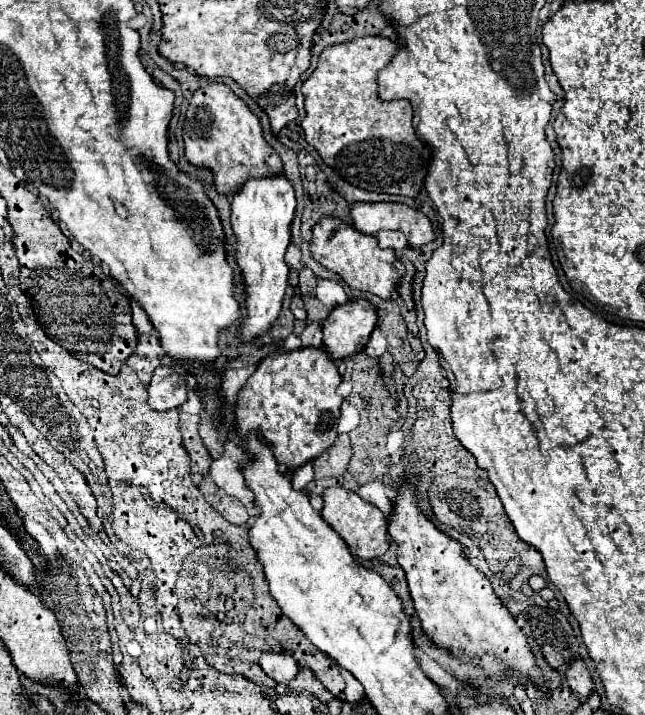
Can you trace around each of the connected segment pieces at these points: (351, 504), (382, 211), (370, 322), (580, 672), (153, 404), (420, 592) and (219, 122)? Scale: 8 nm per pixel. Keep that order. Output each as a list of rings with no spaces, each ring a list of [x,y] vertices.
[[[327,488],[323,492],[323,518],[339,532],[339,536],[347,542],[353,554],[361,560],[371,560],[387,552],[389,548],[389,534],[387,534],[387,520],[383,512],[363,502],[355,492],[345,488]]]
[[[361,202],[351,208],[351,216],[353,226],[363,234],[377,234],[379,230],[401,230],[407,236],[411,248],[421,248],[435,240],[429,218],[423,212],[399,202]]]
[[[349,300],[331,310],[331,314],[323,320],[323,348],[329,352],[333,360],[341,360],[359,352],[367,346],[371,332],[377,326],[377,310],[367,300]]]
[[[581,658],[573,660],[573,664],[569,664],[569,668],[565,670],[565,678],[567,678],[569,688],[573,692],[577,692],[579,696],[589,696],[593,692],[593,680]]]
[[[159,366],[153,372],[147,392],[149,392],[149,400],[147,400],[149,408],[157,412],[179,408],[181,404],[187,402],[185,372],[173,366]]]
[[[413,482],[401,486],[389,520],[389,534],[397,542],[397,562],[407,574],[409,592],[423,632],[451,652],[461,652],[461,656],[479,656],[481,666],[489,676],[499,678],[507,674],[507,668],[513,668],[527,678],[527,684],[535,684],[545,690],[547,686],[533,662],[527,636],[521,632],[503,602],[495,596],[485,574],[467,562],[461,544],[439,532],[419,512],[413,486]]]
[[[211,82],[193,94],[183,130],[187,160],[195,166],[213,168],[215,186],[221,194],[235,192],[249,178],[281,174],[281,158],[263,138],[259,118],[221,82]]]

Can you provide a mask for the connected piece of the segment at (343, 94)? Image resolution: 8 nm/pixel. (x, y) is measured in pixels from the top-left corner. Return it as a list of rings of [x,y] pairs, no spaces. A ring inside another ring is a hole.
[[[361,36],[349,42],[327,46],[319,56],[317,68],[303,82],[301,88],[307,110],[301,126],[305,130],[305,140],[321,154],[323,162],[349,184],[373,192],[415,198],[425,186],[425,176],[431,164],[433,150],[427,142],[419,140],[413,130],[413,108],[409,100],[381,100],[377,96],[377,74],[391,62],[399,48],[401,46],[397,40],[389,40],[383,36]]]

